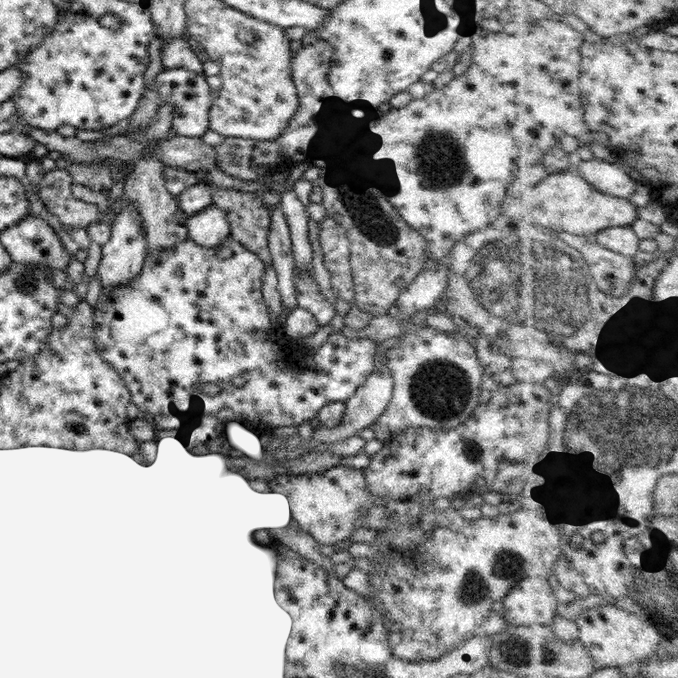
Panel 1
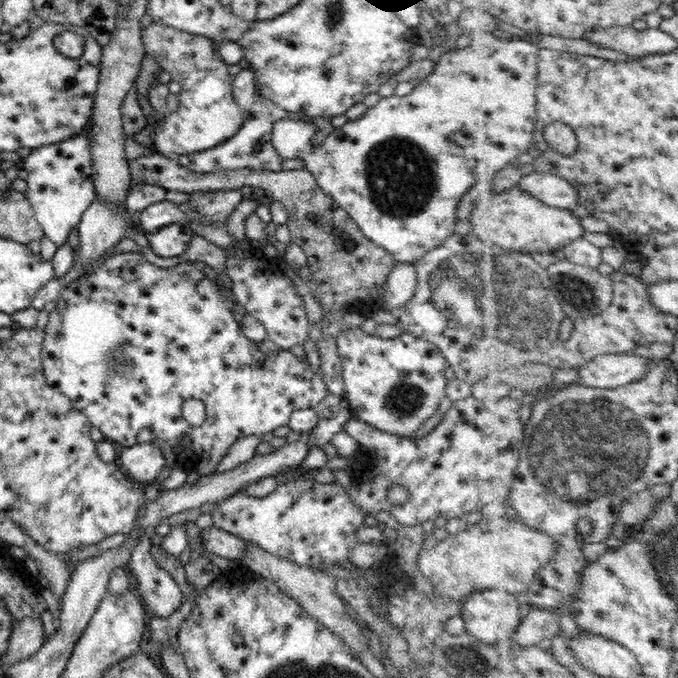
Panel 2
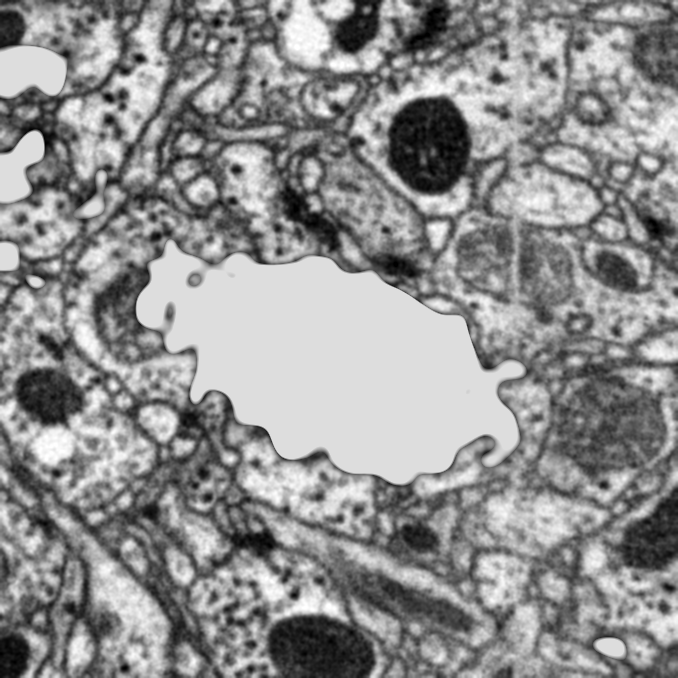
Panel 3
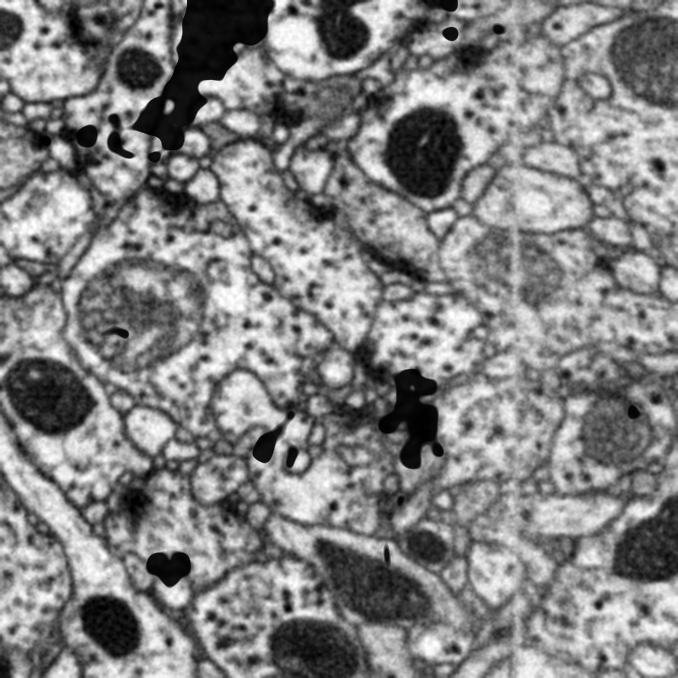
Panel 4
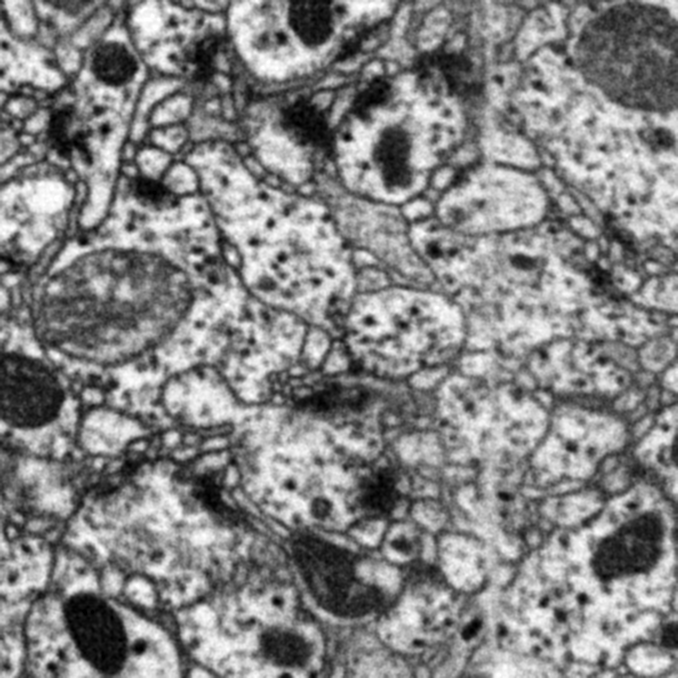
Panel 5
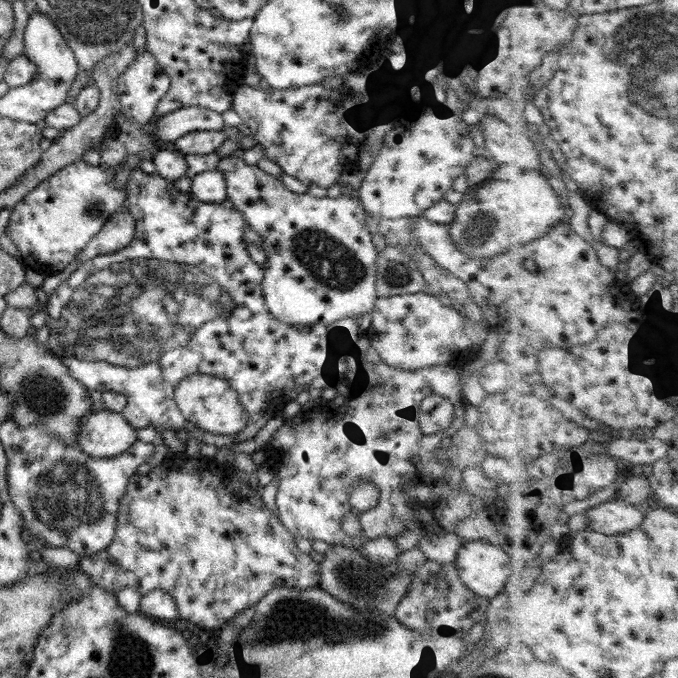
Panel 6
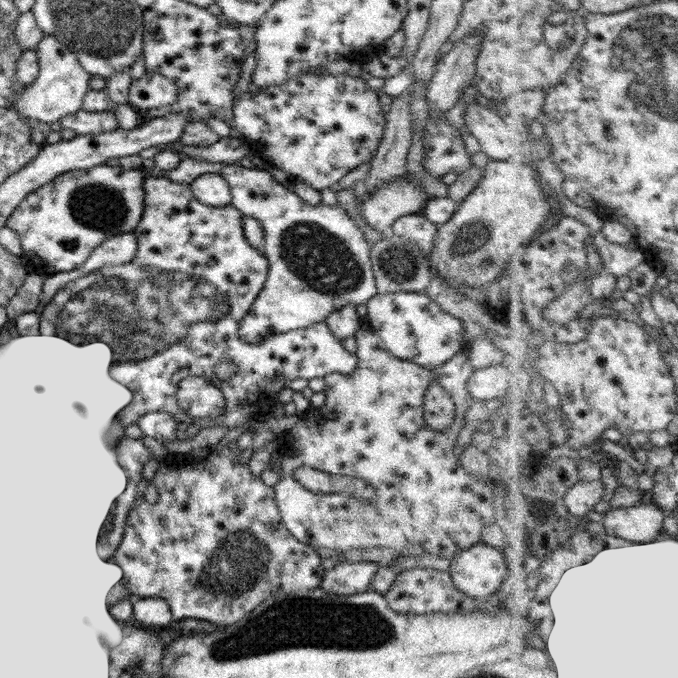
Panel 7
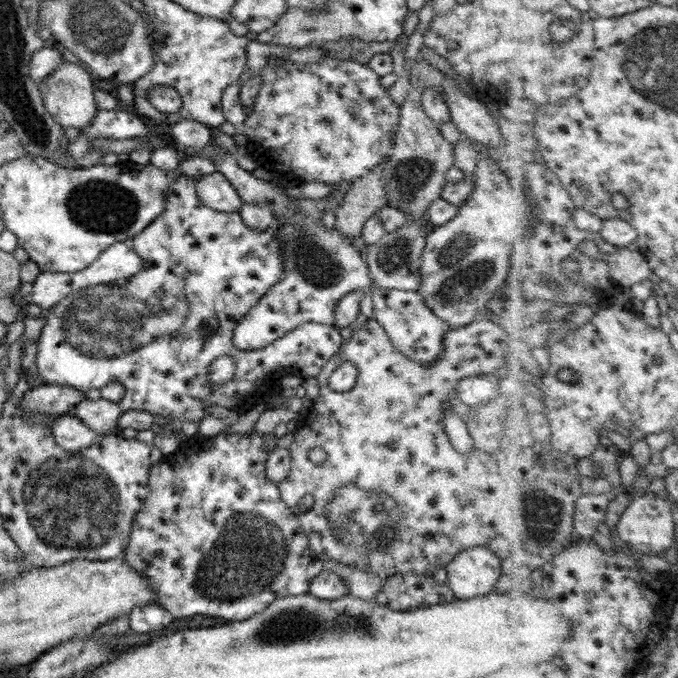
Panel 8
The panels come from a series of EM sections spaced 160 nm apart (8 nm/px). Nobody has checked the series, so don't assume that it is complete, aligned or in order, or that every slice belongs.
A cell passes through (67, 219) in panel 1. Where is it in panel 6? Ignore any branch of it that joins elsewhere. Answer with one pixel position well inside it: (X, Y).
(5, 150)

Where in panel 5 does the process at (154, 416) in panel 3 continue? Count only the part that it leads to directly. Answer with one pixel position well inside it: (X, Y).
(105, 432)

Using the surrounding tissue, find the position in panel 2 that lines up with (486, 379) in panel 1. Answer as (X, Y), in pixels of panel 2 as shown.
(450, 392)

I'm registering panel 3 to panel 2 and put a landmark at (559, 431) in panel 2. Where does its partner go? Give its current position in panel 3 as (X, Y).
(581, 402)

